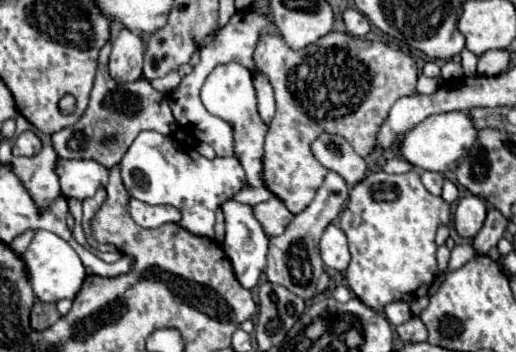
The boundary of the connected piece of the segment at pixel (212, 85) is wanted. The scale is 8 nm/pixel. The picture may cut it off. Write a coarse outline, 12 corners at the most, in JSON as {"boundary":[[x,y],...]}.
{"boundary":[[215,67],[201,89],[209,113],[233,127],[247,187],[263,185],[267,123],[251,71]]}

